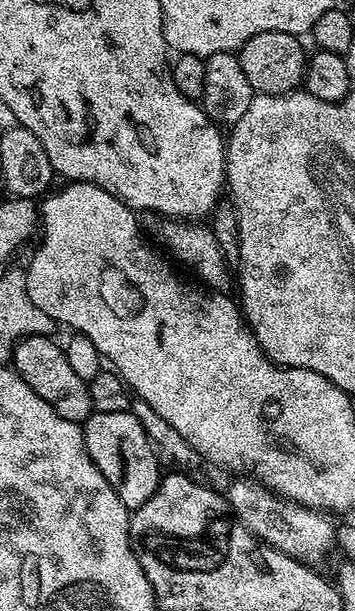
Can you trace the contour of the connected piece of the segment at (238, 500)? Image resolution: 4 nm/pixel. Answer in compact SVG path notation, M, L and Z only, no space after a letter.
M240 476L235 481L226 490L229 507L238 521L267 549L297 560L310 560L308 558L318 557L323 550L333 549L334 525L328 519L331 517L281 500L251 477Z

